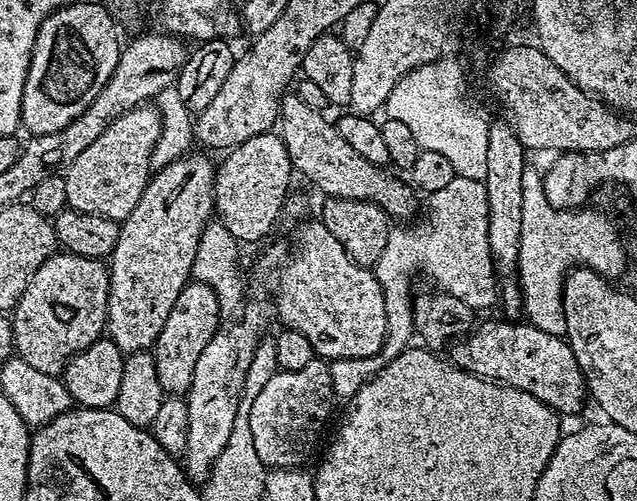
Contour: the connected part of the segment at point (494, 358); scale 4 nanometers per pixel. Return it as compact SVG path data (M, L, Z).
M502 321L506 323L482 323L479 322L477 326L473 328L465 337L457 340L449 348L448 355L452 360L454 366L463 368L467 371L474 372L475 375L480 375L484 379L488 379L491 381L497 381L499 384L515 387L516 389L520 389L523 395L531 395L532 397L536 397L540 401L544 401L544 405L548 405L554 412L556 412L559 416L565 417L565 415L574 415L578 410L582 407L582 402L587 402L588 392L586 390L586 378L582 376L582 370L580 369L580 365L576 361L576 353L572 353L572 349L570 348L570 344L566 342L565 338L562 335L553 335L552 333L544 333L544 329L536 329L529 321Z

